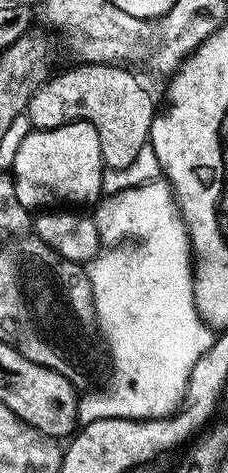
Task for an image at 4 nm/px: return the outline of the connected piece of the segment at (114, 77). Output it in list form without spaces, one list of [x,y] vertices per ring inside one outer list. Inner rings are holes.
[[[113,63],[71,66],[35,89],[25,114],[30,115],[35,128],[43,130],[52,130],[66,123],[90,122],[99,133],[105,166],[110,169],[132,166],[138,154],[147,150],[150,126],[156,114],[154,99],[146,92],[141,83],[143,80],[133,70]]]

